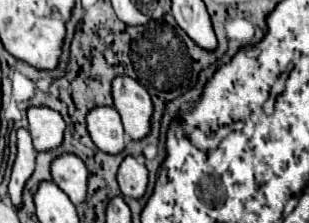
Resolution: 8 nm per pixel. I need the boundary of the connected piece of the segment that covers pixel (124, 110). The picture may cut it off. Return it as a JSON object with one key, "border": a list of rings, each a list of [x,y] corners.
{"border":[[[119,76],[113,80],[115,110],[123,118],[125,132],[133,140],[143,140],[151,132],[153,102],[149,92],[133,78]]]}

